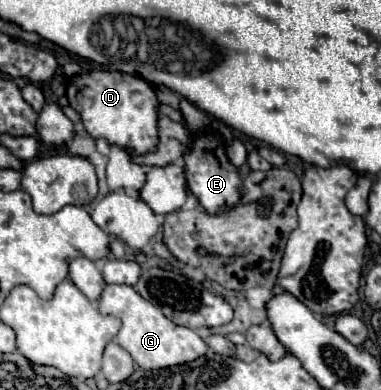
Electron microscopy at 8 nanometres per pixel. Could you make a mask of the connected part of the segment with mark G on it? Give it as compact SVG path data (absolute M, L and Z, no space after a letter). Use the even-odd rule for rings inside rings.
M107 284L99 296L97 308L101 314L111 314L121 318L123 326L117 334L117 344L121 344L131 354L135 364L139 364L145 370L185 364L207 352L207 344L197 336L195 330L173 324L169 318L165 318L165 314L157 306L145 300L133 286Z

